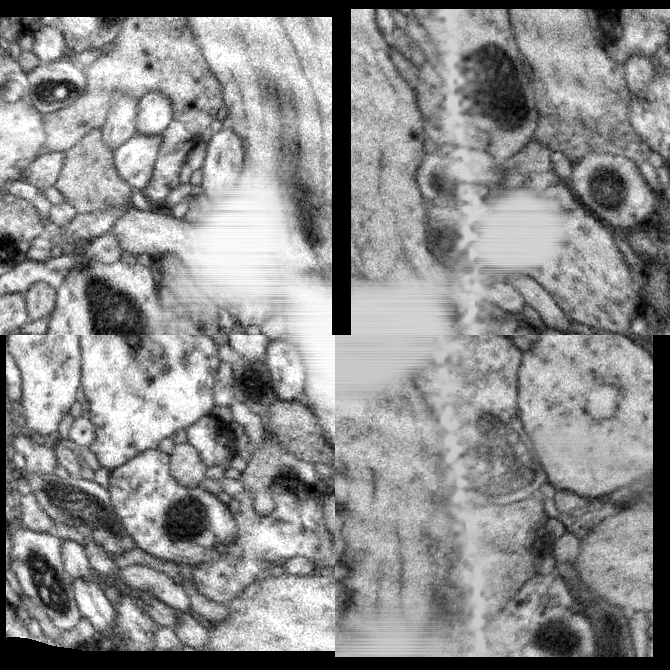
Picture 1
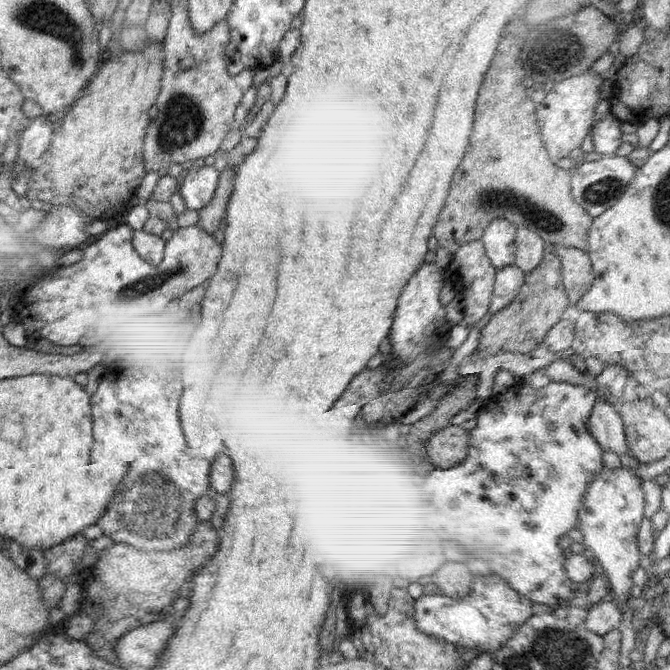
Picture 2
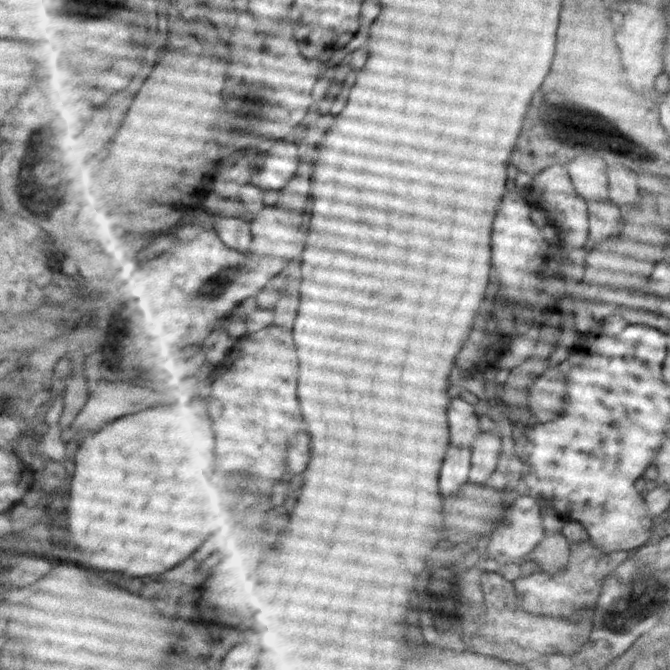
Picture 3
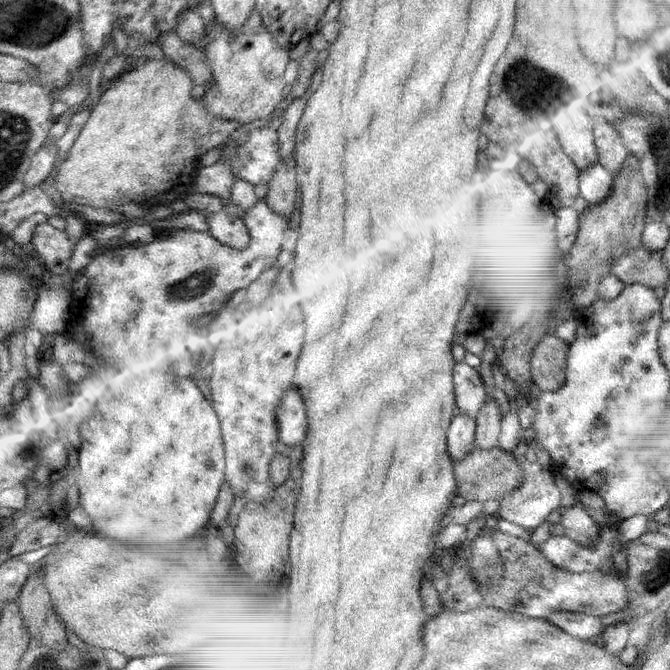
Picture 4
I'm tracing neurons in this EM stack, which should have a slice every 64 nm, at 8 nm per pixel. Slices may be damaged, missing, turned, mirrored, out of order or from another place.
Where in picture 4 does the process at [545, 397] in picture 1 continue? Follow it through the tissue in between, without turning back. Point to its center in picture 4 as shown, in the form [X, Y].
[149, 464]

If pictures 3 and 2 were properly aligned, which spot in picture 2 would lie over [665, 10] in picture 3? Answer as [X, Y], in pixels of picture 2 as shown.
[593, 91]

